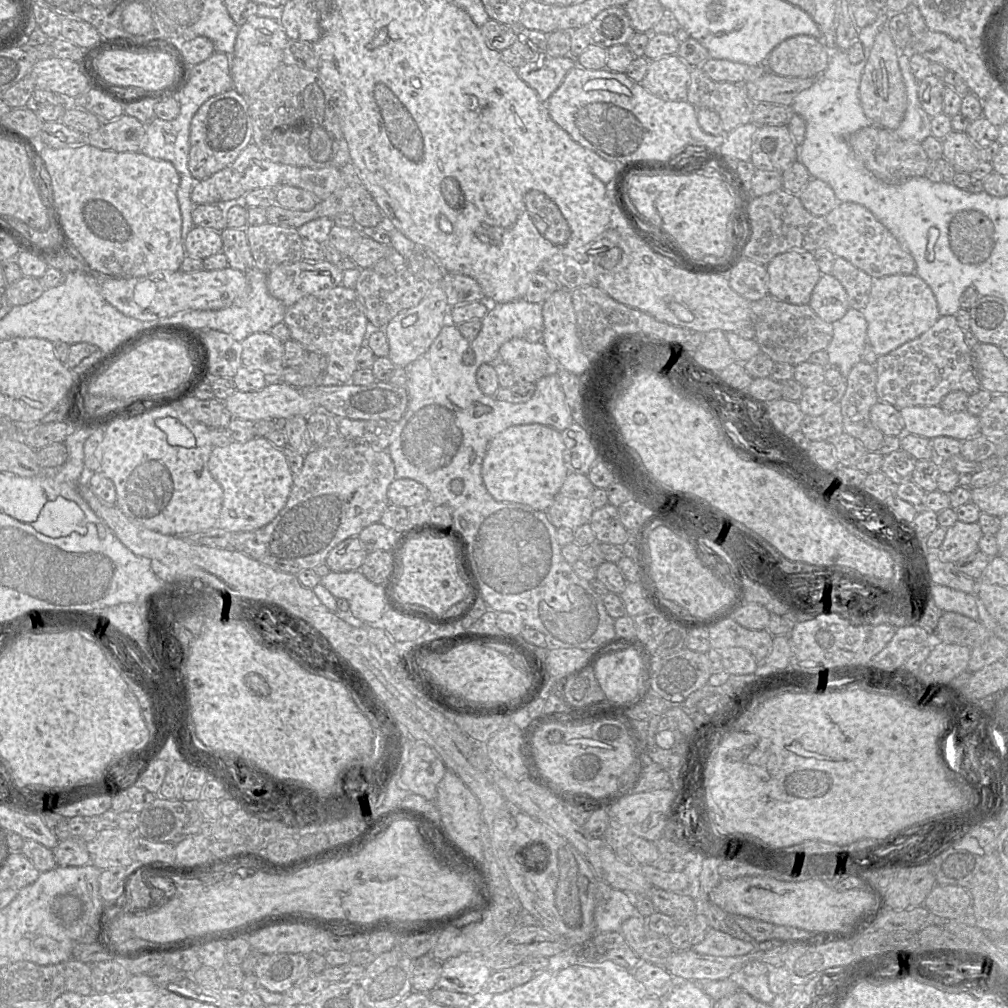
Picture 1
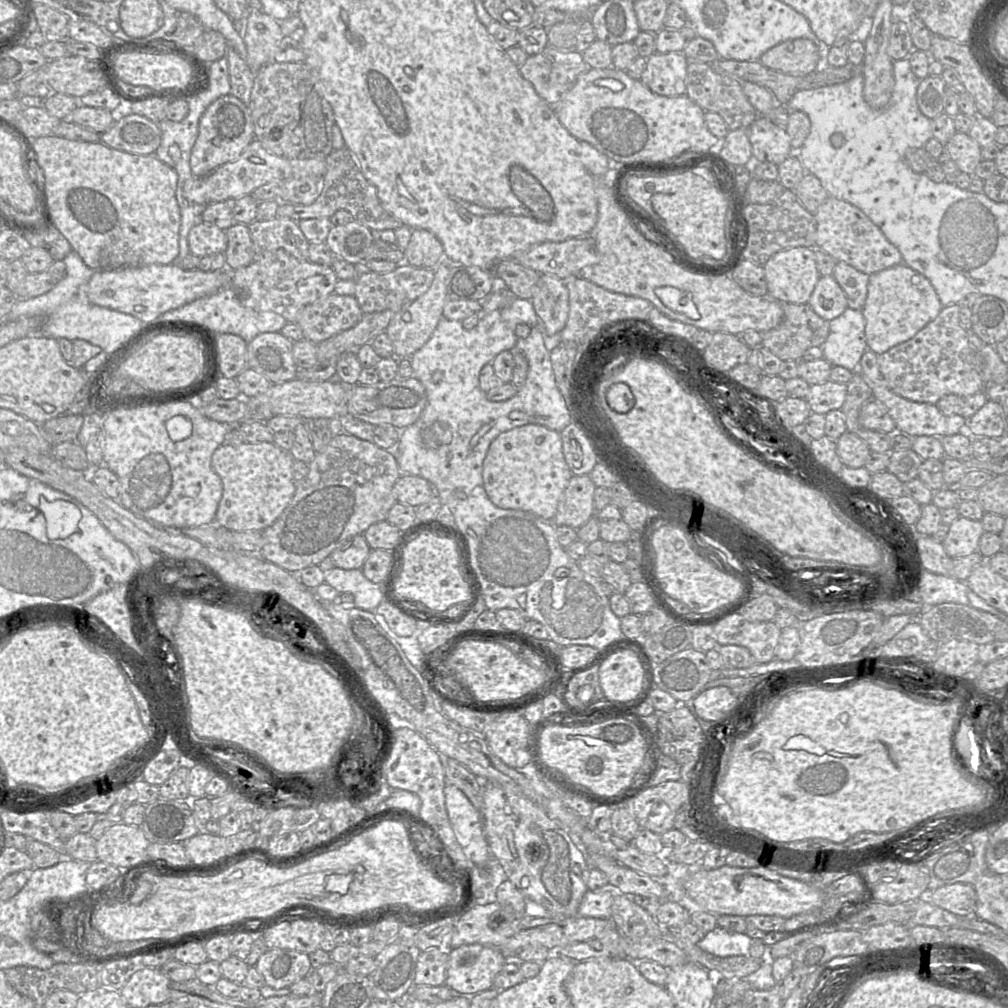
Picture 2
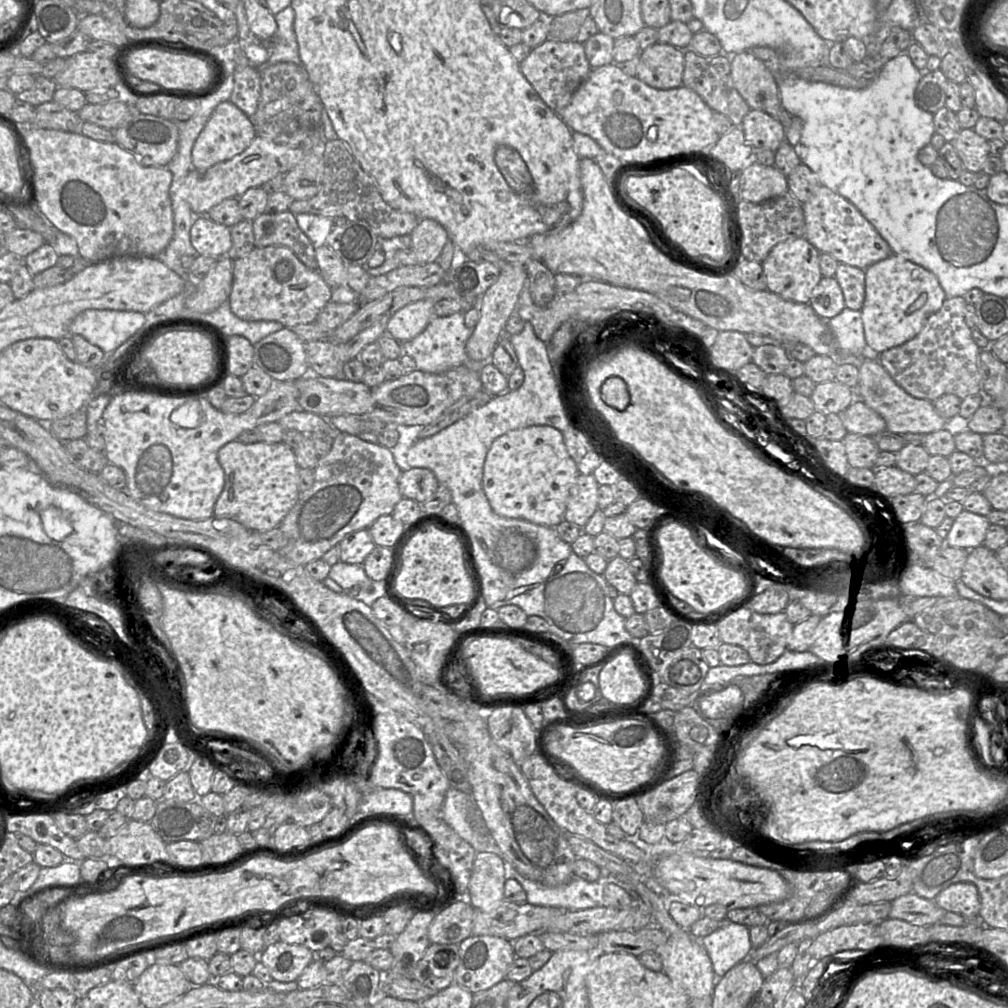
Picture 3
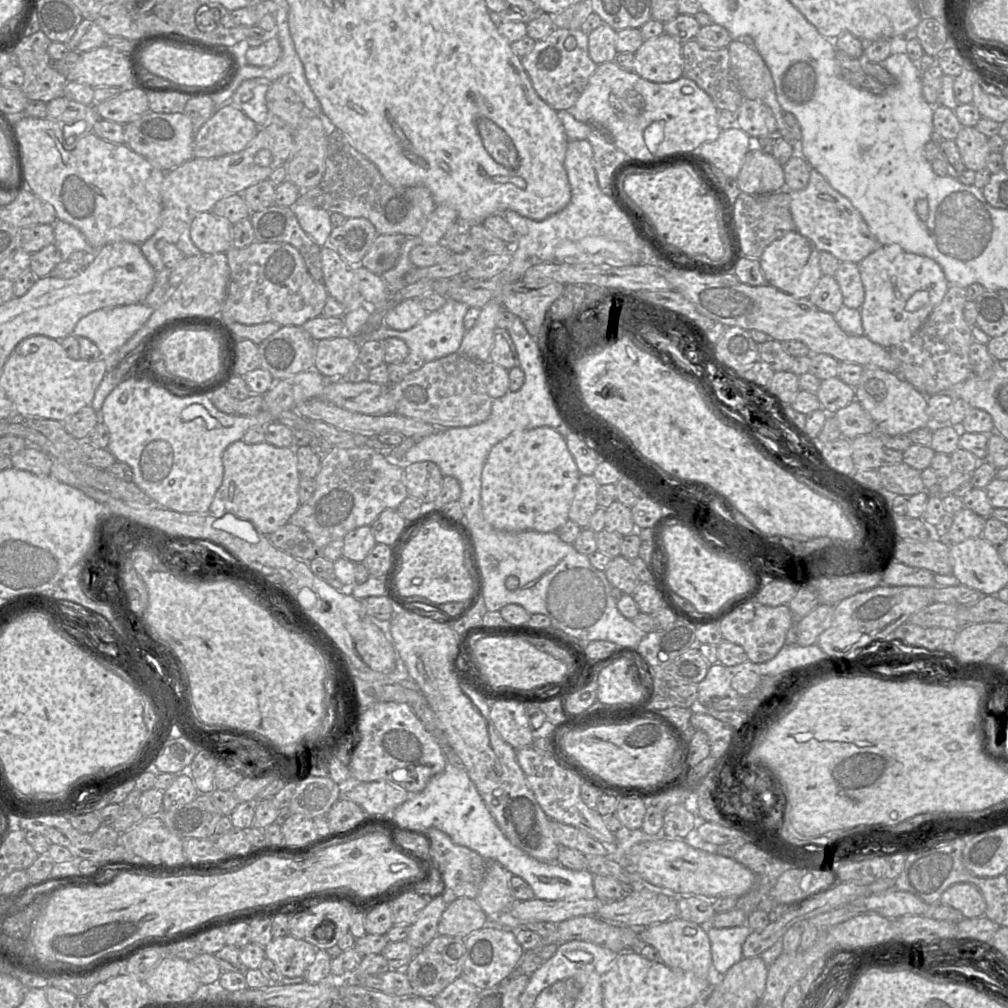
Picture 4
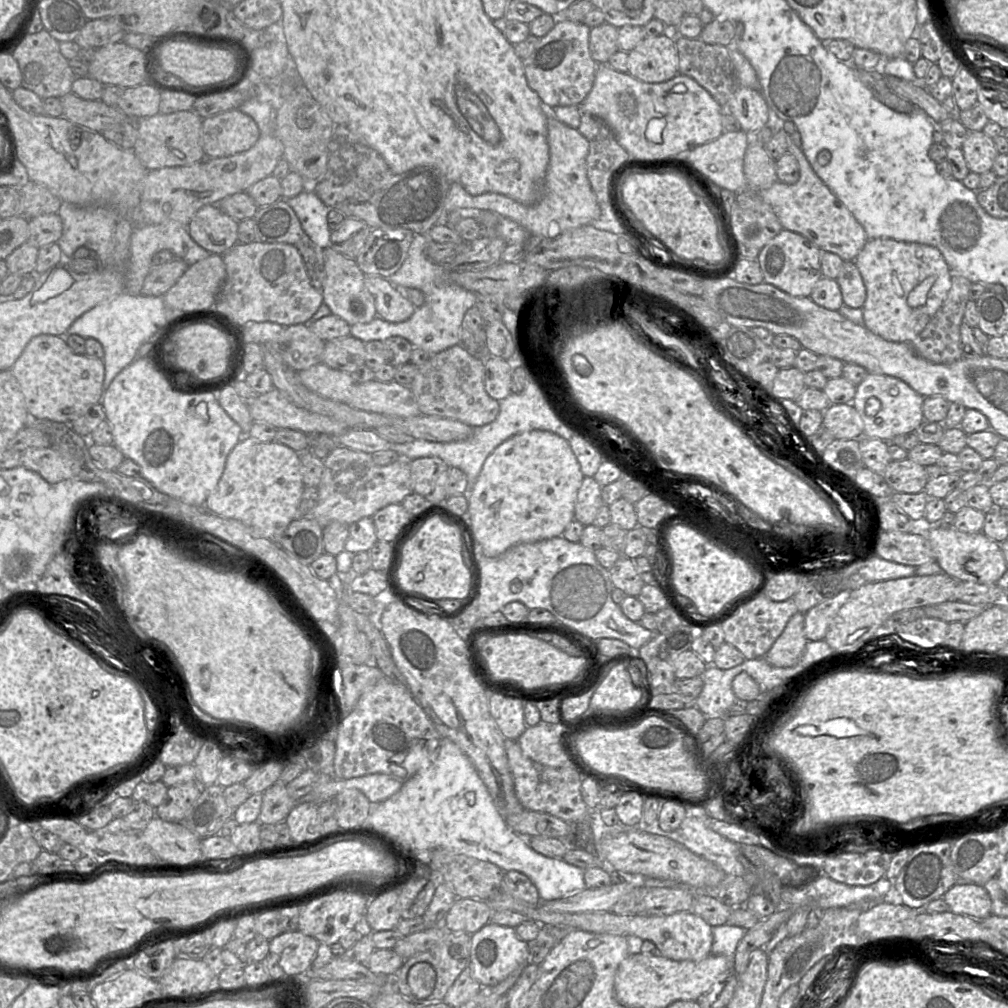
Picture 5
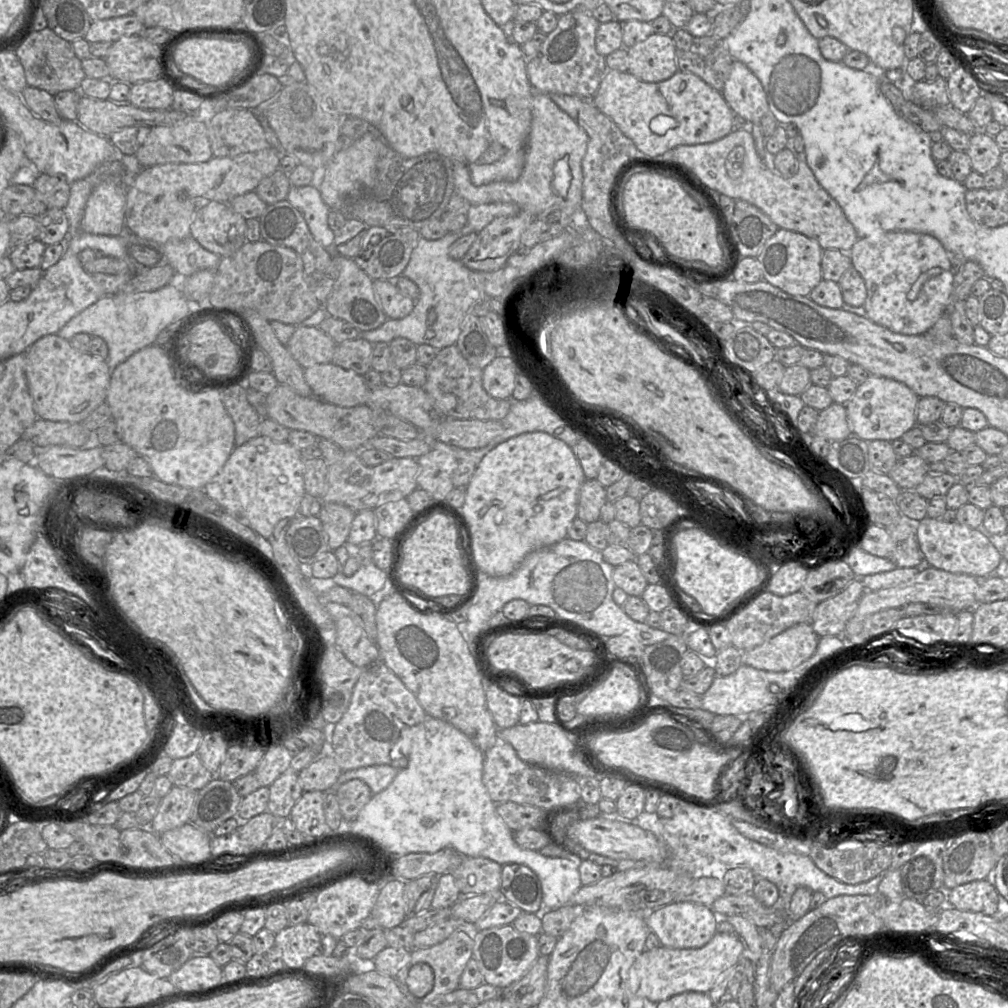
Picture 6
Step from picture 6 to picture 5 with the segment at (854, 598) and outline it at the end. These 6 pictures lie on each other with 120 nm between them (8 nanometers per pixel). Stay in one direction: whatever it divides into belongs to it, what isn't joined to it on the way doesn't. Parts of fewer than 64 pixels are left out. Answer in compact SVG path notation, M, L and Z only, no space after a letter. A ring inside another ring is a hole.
M843 590L836 596L826 599L805 613L804 636L807 641L823 640L828 627L852 590Z

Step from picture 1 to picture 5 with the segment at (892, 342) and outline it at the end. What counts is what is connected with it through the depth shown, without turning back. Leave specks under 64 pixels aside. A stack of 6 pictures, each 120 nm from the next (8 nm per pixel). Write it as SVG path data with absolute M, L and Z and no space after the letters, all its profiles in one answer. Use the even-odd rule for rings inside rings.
M869 239L854 260L864 286L864 326L887 341L911 343L945 301L952 271L941 252L926 244Z

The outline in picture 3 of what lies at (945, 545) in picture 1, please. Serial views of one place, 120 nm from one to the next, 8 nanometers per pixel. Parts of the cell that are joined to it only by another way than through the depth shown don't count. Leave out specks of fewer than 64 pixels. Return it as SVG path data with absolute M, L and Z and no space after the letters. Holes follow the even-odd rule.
M963 510L953 520L945 538L945 544L963 549L973 549L983 545L990 522L987 516Z

